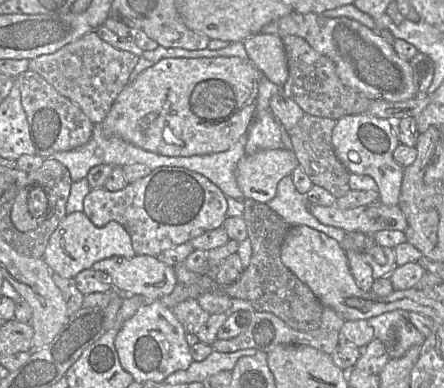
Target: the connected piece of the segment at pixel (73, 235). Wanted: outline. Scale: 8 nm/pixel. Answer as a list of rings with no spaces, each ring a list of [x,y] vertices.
[[[72,212],[66,214],[51,234],[43,260],[52,272],[63,278],[74,278],[82,270],[92,268],[97,261],[112,256],[131,258],[135,255],[131,237],[121,224],[111,221],[98,227],[83,212]]]

